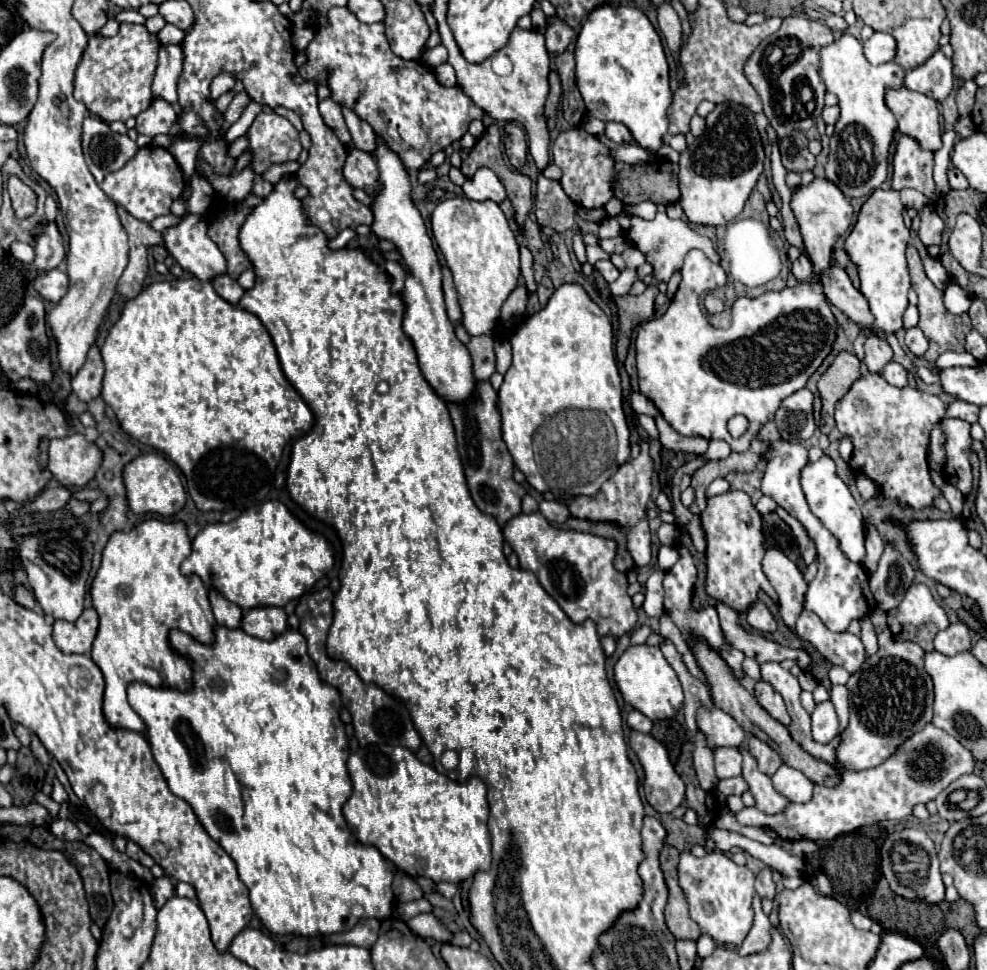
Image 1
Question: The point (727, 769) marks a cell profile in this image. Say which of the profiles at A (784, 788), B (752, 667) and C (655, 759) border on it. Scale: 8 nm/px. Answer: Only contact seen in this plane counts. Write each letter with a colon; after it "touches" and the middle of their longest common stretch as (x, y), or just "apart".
A: apart
B: apart
C: apart

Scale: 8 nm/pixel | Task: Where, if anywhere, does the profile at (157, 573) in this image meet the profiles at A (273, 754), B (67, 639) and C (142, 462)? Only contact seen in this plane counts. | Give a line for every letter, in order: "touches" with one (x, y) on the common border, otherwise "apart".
A: touches (168, 685)
B: touches (98, 628)
C: touches (161, 517)

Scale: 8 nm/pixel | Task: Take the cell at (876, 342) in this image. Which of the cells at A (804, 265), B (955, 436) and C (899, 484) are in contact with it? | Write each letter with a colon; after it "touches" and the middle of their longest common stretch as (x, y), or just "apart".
A: apart
B: apart
C: touches (873, 373)

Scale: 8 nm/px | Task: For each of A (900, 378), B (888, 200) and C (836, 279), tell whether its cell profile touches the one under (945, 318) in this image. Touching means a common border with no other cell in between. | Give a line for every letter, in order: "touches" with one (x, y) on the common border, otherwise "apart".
A: apart
B: touches (907, 266)
C: apart

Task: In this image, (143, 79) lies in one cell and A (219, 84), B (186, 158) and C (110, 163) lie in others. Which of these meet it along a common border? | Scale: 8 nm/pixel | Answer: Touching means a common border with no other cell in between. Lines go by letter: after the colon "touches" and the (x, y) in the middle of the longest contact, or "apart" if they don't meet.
A: apart
B: apart
C: touches (100, 118)

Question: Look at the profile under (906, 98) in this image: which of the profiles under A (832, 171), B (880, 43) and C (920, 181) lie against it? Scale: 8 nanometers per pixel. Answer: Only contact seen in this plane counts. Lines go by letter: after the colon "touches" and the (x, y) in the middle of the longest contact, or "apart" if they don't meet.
A: touches (888, 106)
B: apart
C: touches (918, 143)

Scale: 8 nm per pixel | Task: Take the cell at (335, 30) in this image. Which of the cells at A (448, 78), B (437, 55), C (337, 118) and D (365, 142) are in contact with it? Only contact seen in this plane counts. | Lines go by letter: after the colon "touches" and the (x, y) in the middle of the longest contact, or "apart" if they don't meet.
A: touches (440, 82)
B: touches (427, 64)
C: touches (336, 101)
D: touches (361, 119)

